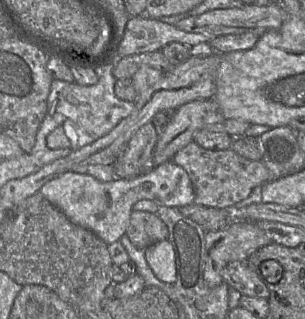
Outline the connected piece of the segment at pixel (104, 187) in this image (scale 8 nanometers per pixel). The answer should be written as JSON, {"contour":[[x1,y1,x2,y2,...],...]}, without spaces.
{"contour":[[173,160,155,164,136,177,115,178,109,182,69,170,46,182,40,192,72,223,92,231,107,245,119,241,126,234,133,205,139,200,152,200,160,205,179,208,193,204,195,198,187,172]]}

